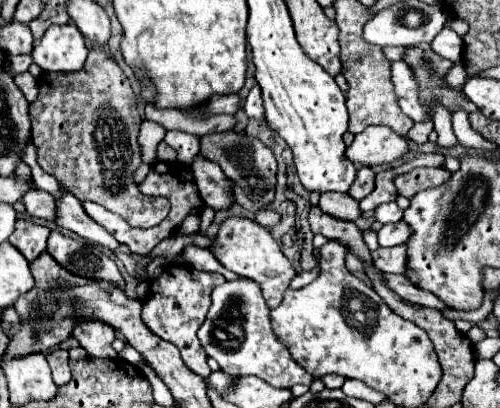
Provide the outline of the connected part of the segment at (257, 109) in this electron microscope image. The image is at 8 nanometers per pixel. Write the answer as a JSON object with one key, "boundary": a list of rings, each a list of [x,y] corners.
{"boundary":[[[255,86],[255,88],[249,92],[249,96],[245,98],[243,110],[245,110],[245,114],[247,114],[249,118],[263,118],[265,112],[263,112],[263,98],[261,98],[259,86]]]}

